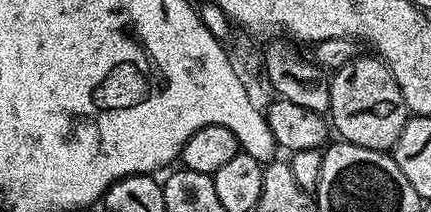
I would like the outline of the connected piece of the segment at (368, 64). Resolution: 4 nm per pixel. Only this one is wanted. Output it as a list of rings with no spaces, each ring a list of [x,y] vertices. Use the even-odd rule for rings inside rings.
[[[356,55],[330,74],[329,121],[342,140],[385,153],[394,150],[409,110],[401,95],[401,87],[397,87],[397,79],[393,79],[389,67],[378,56],[370,56]]]

